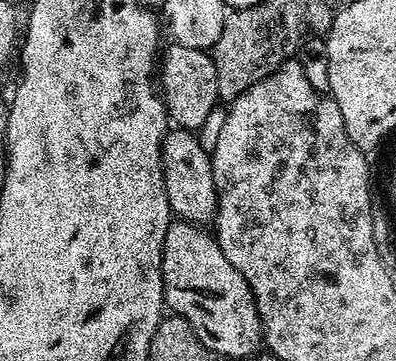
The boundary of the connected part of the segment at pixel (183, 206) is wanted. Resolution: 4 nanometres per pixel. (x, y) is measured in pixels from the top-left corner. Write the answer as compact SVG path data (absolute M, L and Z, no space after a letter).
M170 129L162 138L162 176L164 177L164 189L170 202L170 210L179 220L199 225L210 225L214 222L214 214L218 207L216 197L216 181L212 177L212 165L210 164L211 152L202 148L202 143L197 139L198 135L193 131Z

